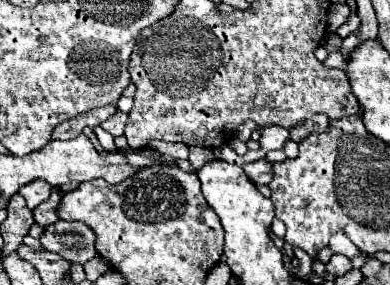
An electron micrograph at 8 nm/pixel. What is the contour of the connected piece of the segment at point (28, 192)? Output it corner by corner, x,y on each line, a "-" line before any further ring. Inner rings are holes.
35,181
35,183
29,183
29,185
21,187
19,195
25,199
29,209
35,209
39,203
47,201
47,197
51,195
51,185
43,183
43,181

